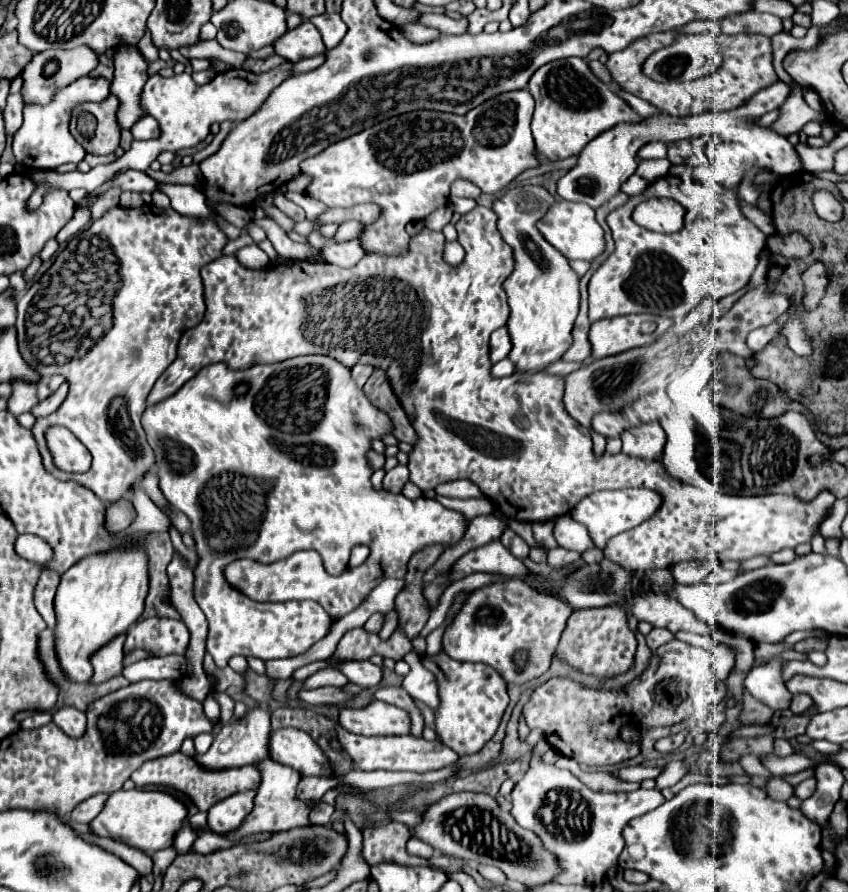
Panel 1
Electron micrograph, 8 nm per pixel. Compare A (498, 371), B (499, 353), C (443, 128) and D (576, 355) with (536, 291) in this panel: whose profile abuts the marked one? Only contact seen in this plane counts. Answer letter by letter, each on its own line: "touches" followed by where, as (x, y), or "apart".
A: touches (512, 363)
B: touches (510, 340)
C: touches (505, 189)
D: touches (572, 337)

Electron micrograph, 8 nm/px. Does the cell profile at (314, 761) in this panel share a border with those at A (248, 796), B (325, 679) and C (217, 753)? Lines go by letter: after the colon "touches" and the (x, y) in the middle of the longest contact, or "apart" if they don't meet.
A: apart
B: apart
C: touches (267, 743)

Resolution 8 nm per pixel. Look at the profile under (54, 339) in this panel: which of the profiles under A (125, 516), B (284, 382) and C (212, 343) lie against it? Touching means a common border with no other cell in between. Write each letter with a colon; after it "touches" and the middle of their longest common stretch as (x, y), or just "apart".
A: touches (118, 500)
B: touches (147, 438)
C: touches (188, 328)

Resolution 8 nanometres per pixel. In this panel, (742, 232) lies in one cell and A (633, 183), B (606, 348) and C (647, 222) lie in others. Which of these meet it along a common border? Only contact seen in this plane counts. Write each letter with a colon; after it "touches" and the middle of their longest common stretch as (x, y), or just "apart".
A: touches (641, 193)
B: touches (615, 315)
C: touches (656, 230)

